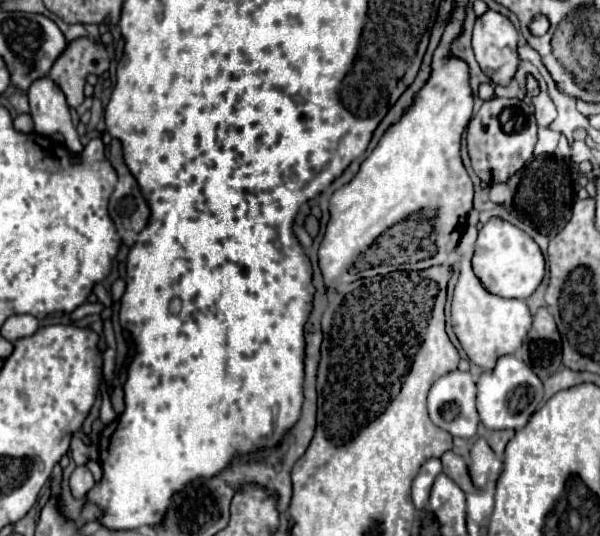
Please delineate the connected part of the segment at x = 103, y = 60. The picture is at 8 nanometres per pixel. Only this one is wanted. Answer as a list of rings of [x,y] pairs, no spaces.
[[[77,38],[67,42],[61,56],[55,60],[49,70],[49,78],[53,78],[63,90],[67,104],[77,108],[85,96],[83,86],[89,74],[103,74],[109,68],[109,54],[103,44],[93,42],[89,38]]]

